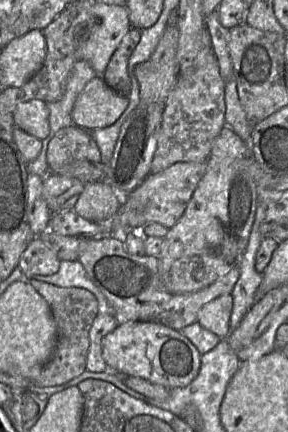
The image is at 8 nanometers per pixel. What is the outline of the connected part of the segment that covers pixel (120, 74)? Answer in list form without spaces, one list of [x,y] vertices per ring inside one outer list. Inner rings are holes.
[[[131,27],[113,53],[103,76],[104,81],[111,89],[127,98],[129,98],[131,91],[128,63],[140,38],[141,30]]]

